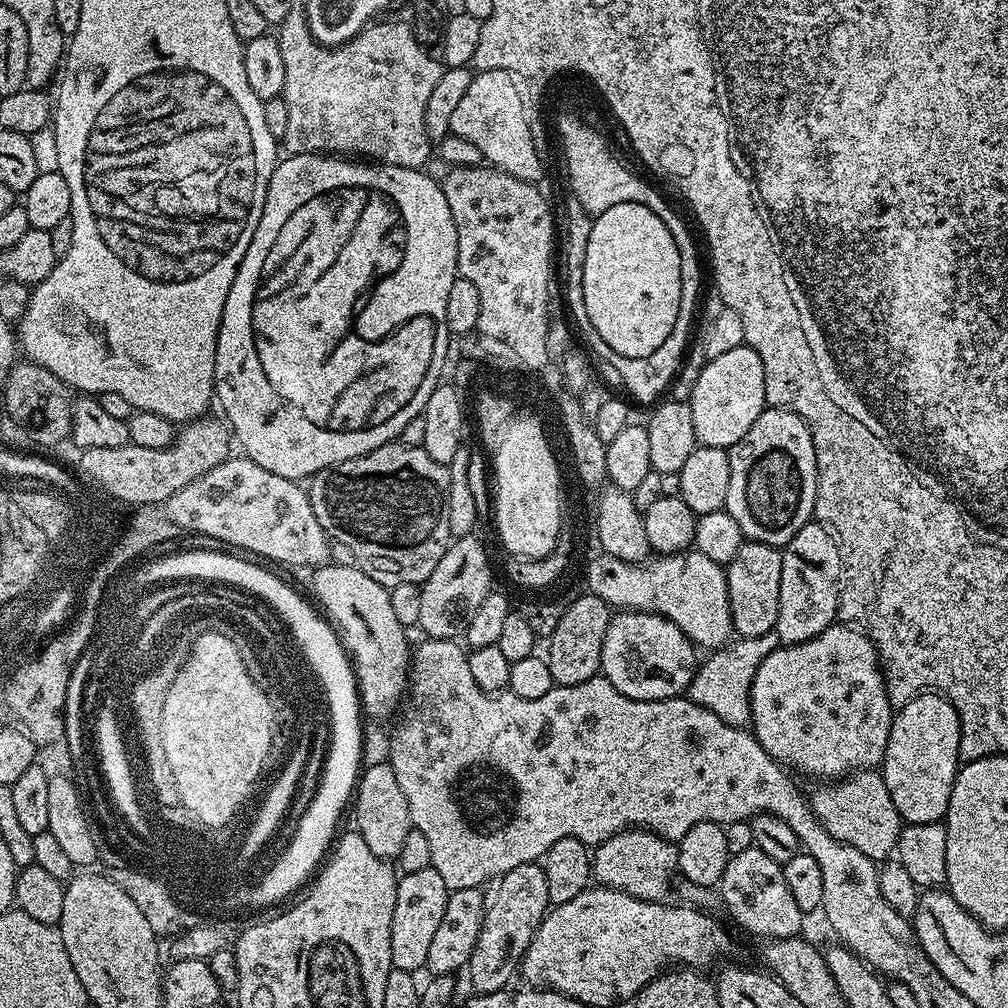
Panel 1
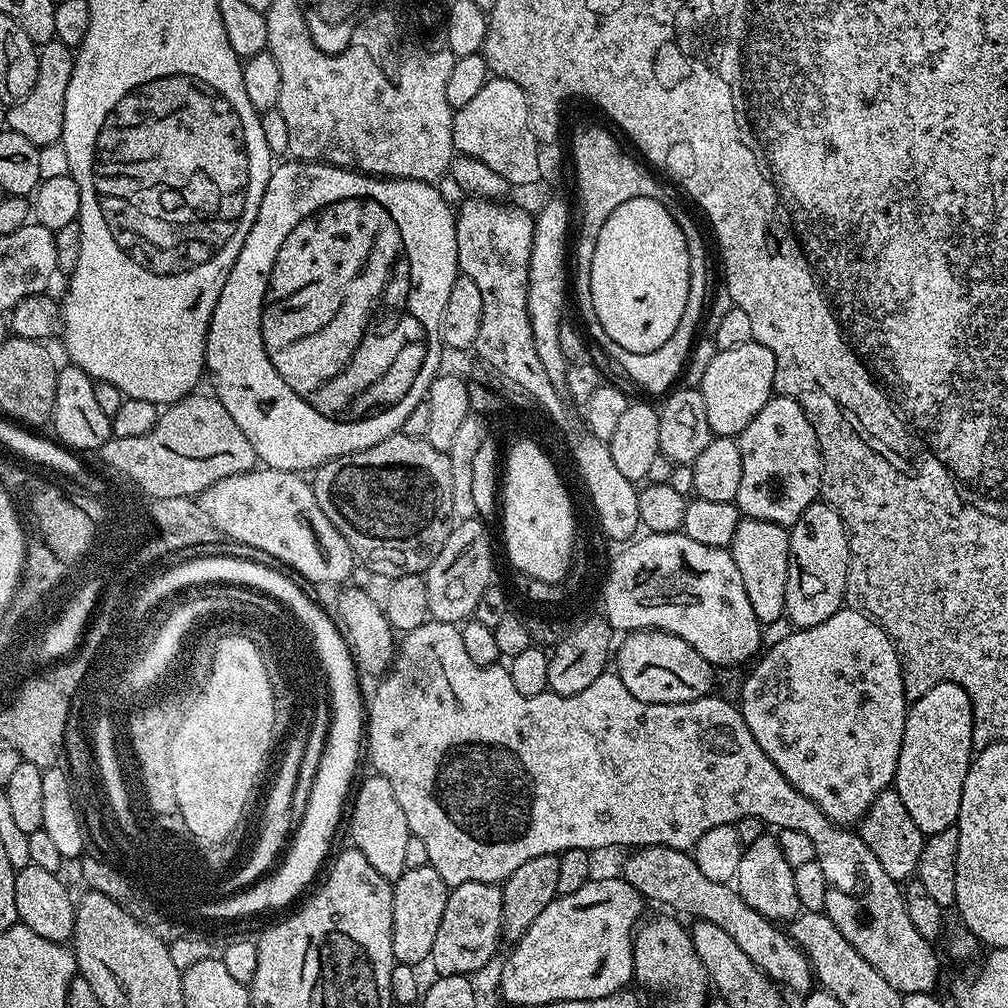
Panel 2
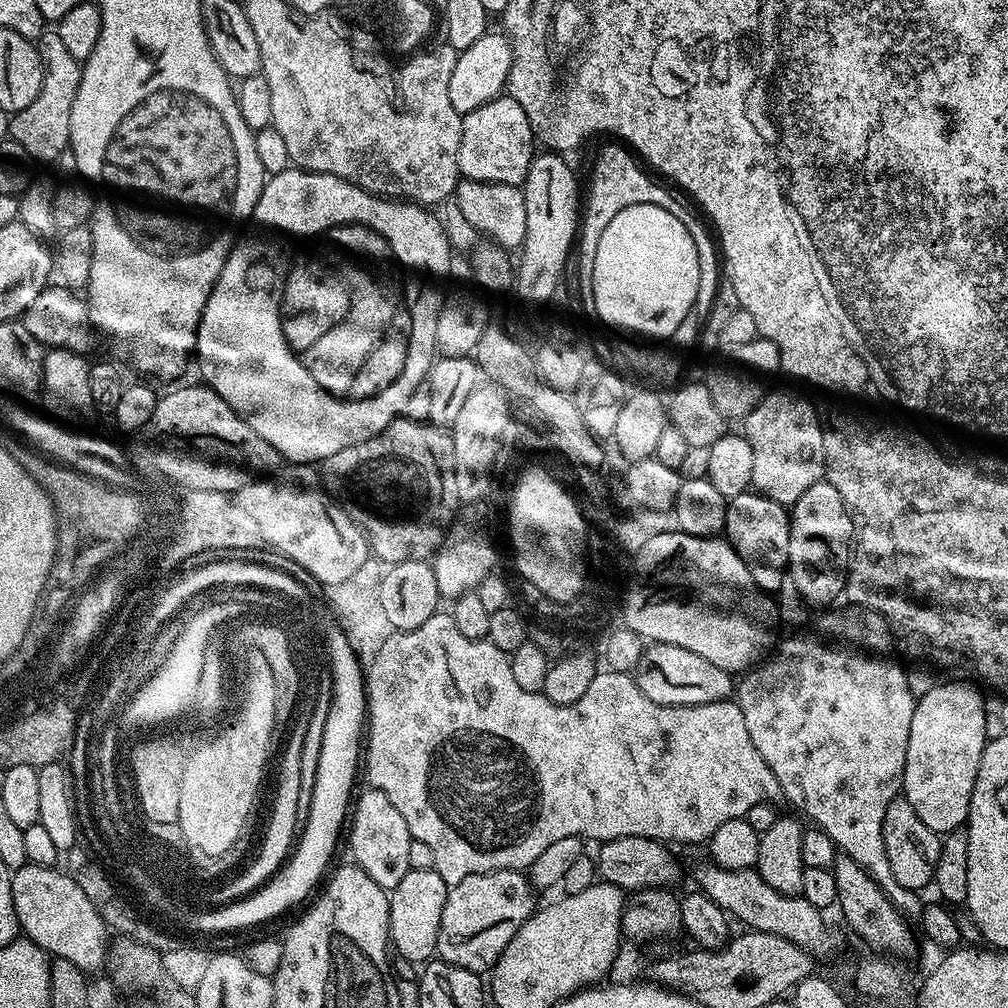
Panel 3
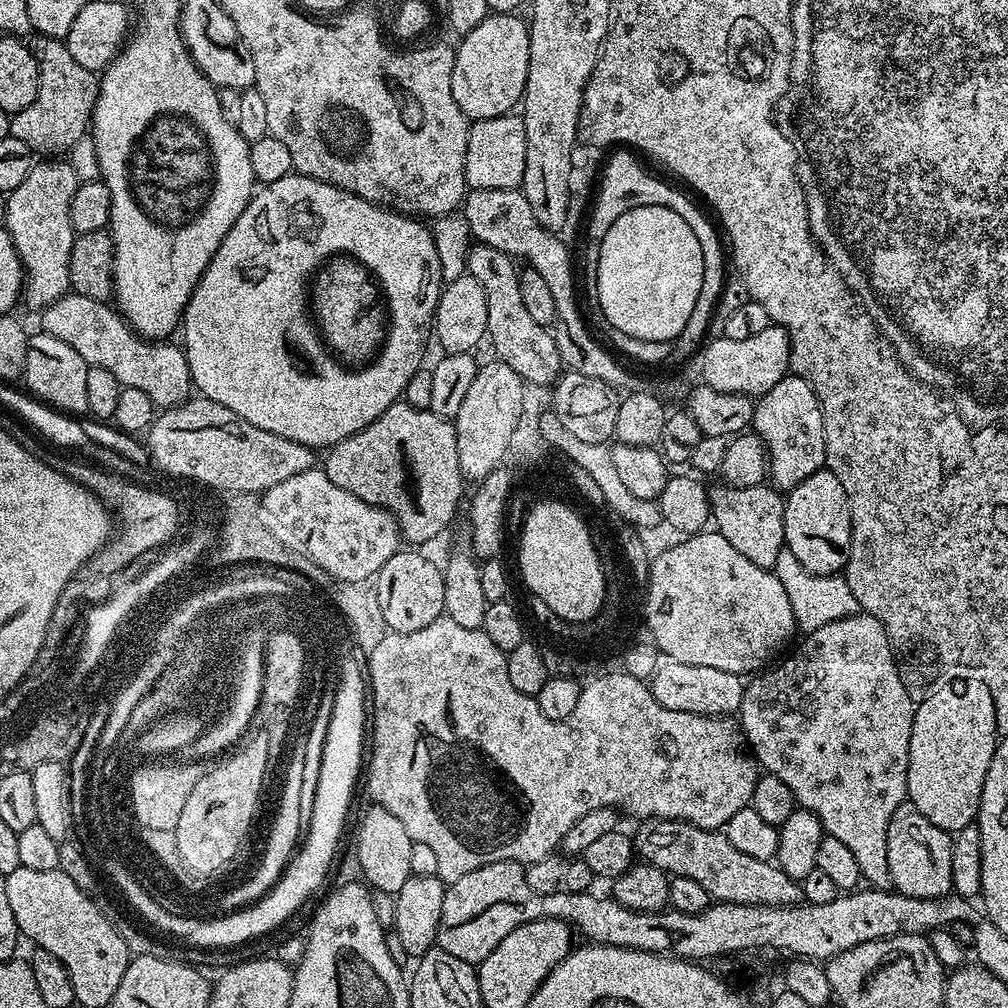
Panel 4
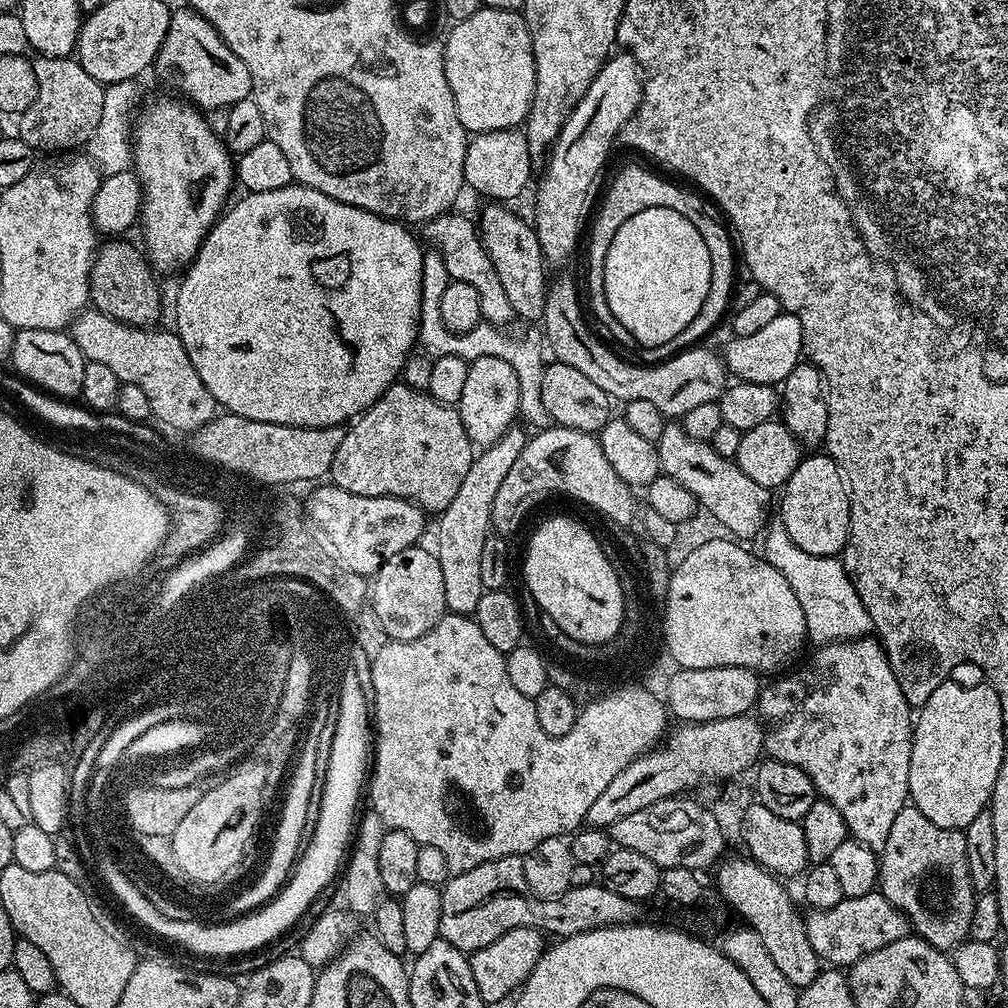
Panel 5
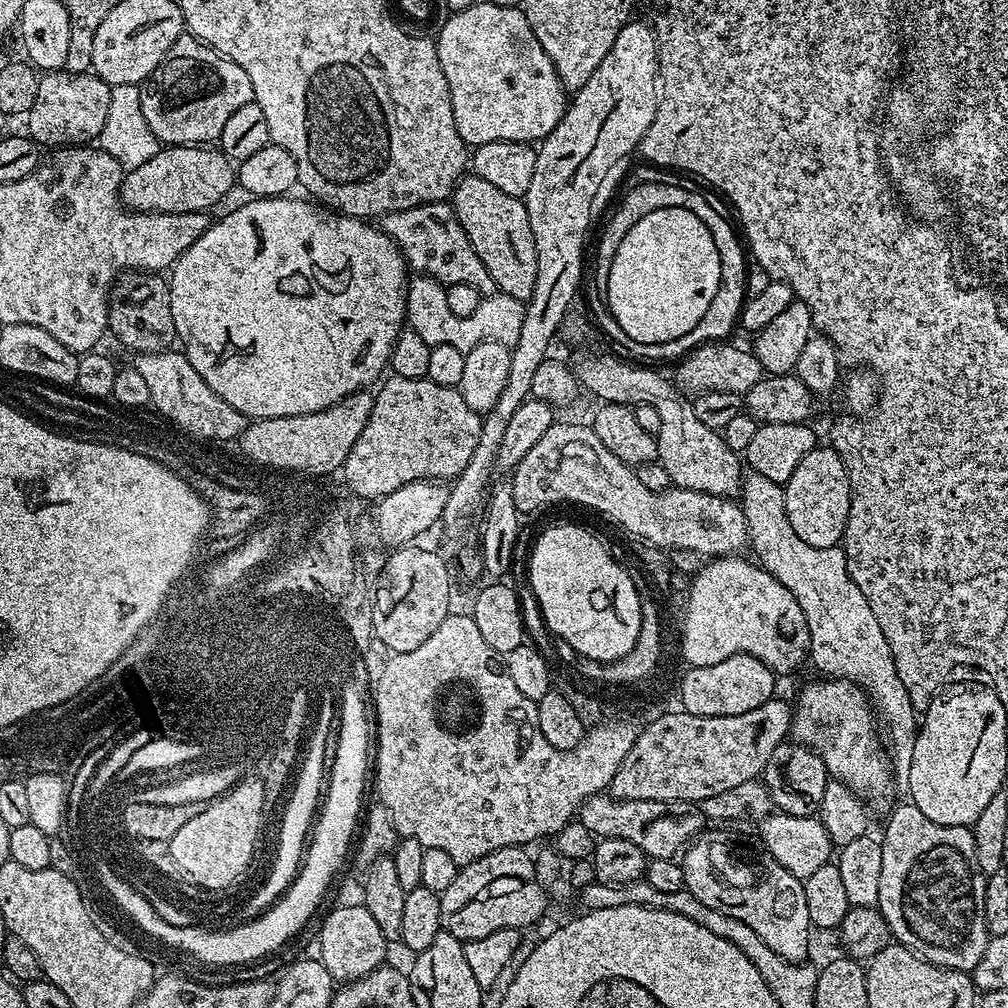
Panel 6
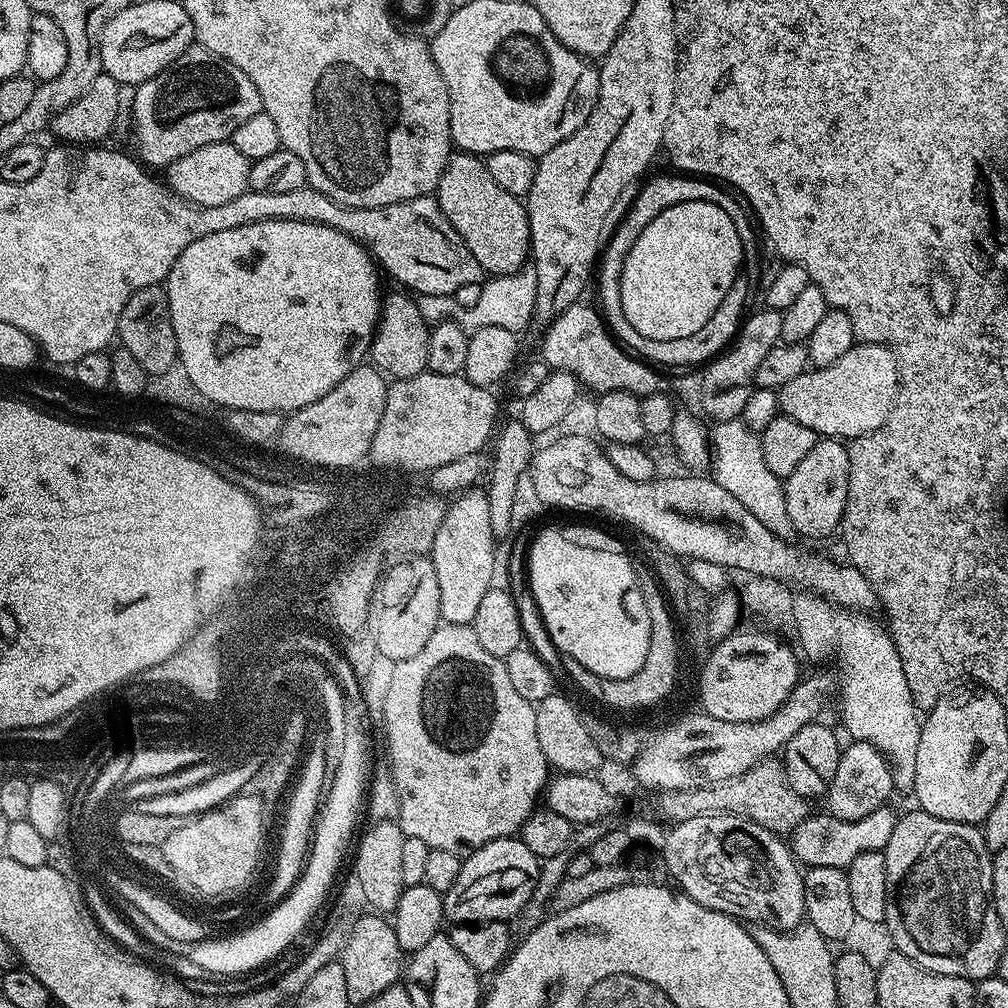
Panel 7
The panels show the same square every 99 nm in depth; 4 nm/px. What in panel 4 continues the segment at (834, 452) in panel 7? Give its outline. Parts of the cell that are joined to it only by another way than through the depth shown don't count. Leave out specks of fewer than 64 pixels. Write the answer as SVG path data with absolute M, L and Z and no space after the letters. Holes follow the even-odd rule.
M819 468L810 478L798 482L787 493L784 502L784 546L786 551L794 554L810 574L819 576L834 576L844 571L844 565L848 562L850 546L852 545L852 512L848 509L846 490L842 490L842 482L834 478L829 468Z

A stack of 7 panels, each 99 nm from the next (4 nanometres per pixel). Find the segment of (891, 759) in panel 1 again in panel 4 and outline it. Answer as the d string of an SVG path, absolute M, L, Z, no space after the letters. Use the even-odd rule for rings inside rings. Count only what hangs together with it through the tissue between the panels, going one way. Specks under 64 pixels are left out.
M971 679L965 684L945 683L944 687L937 688L925 700L919 701L915 705L910 734L907 799L922 814L926 814L934 826L949 834L960 832L975 821L982 798L982 782L986 782L986 770L990 770L990 758L994 758L998 743L994 698L984 680Z

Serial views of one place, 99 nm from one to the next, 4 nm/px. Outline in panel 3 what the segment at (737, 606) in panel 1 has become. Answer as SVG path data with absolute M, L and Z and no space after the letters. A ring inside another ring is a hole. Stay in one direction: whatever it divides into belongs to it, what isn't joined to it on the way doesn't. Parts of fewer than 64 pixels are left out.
M749 490L731 497L726 510L723 535L750 570L750 577L765 594L779 593L786 579L790 554L790 512L783 504Z

